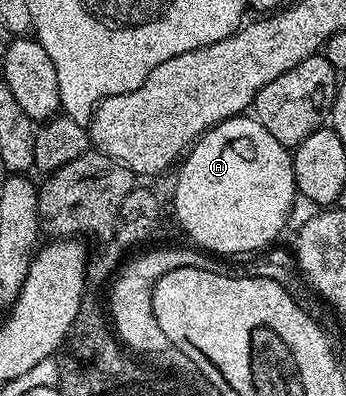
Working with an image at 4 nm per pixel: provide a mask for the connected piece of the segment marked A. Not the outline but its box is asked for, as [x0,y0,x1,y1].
[176,116,298,256]

